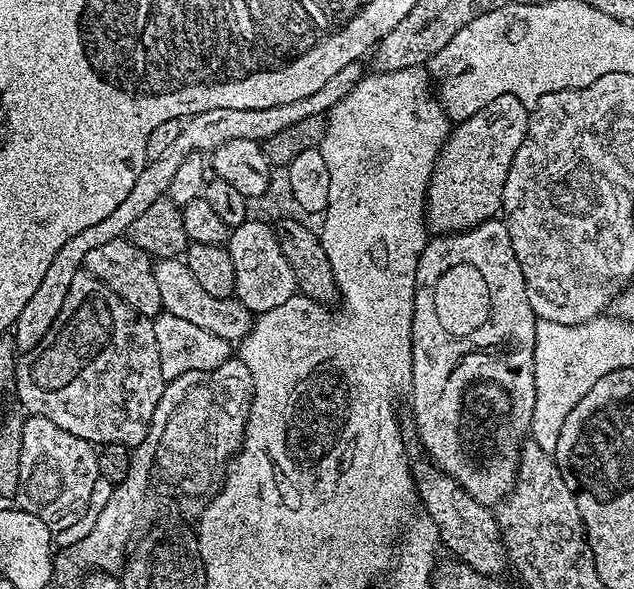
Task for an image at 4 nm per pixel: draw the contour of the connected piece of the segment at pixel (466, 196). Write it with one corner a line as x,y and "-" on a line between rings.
501,93
476,115
451,128
426,192
426,224
431,234
462,233
501,214
504,179
508,179
508,167
524,143
529,118
530,109
523,101

